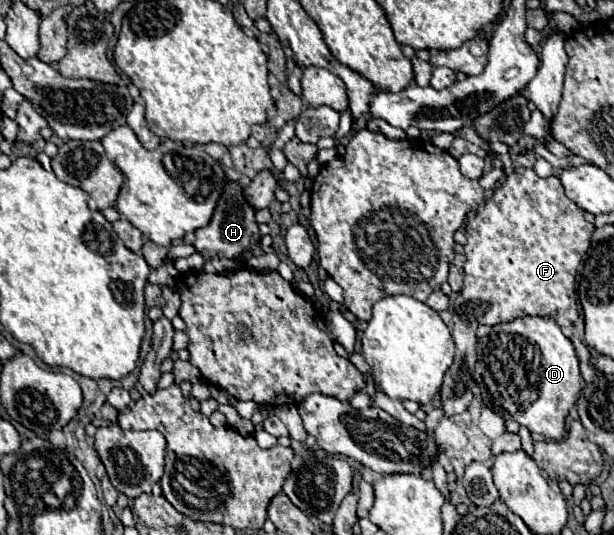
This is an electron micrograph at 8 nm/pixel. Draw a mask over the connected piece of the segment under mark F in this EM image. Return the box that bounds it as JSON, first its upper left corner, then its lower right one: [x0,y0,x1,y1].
[440,168,594,416]

